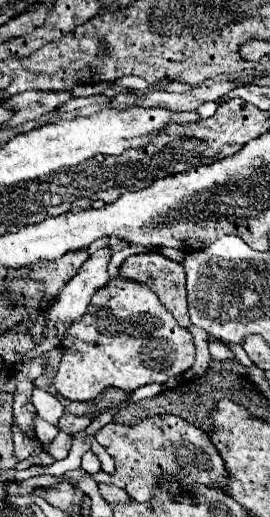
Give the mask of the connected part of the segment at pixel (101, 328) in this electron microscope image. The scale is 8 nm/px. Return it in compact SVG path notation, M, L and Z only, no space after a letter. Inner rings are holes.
M121 277L111 279L103 289L97 289L87 313L81 321L73 325L75 337L65 337L61 349L61 363L57 375L53 379L55 389L73 401L91 401L105 387L119 387L123 391L135 391L147 383L165 383L173 375L181 375L191 369L195 361L195 345L191 333L181 327L147 285L139 285L137 281L123 281Z

